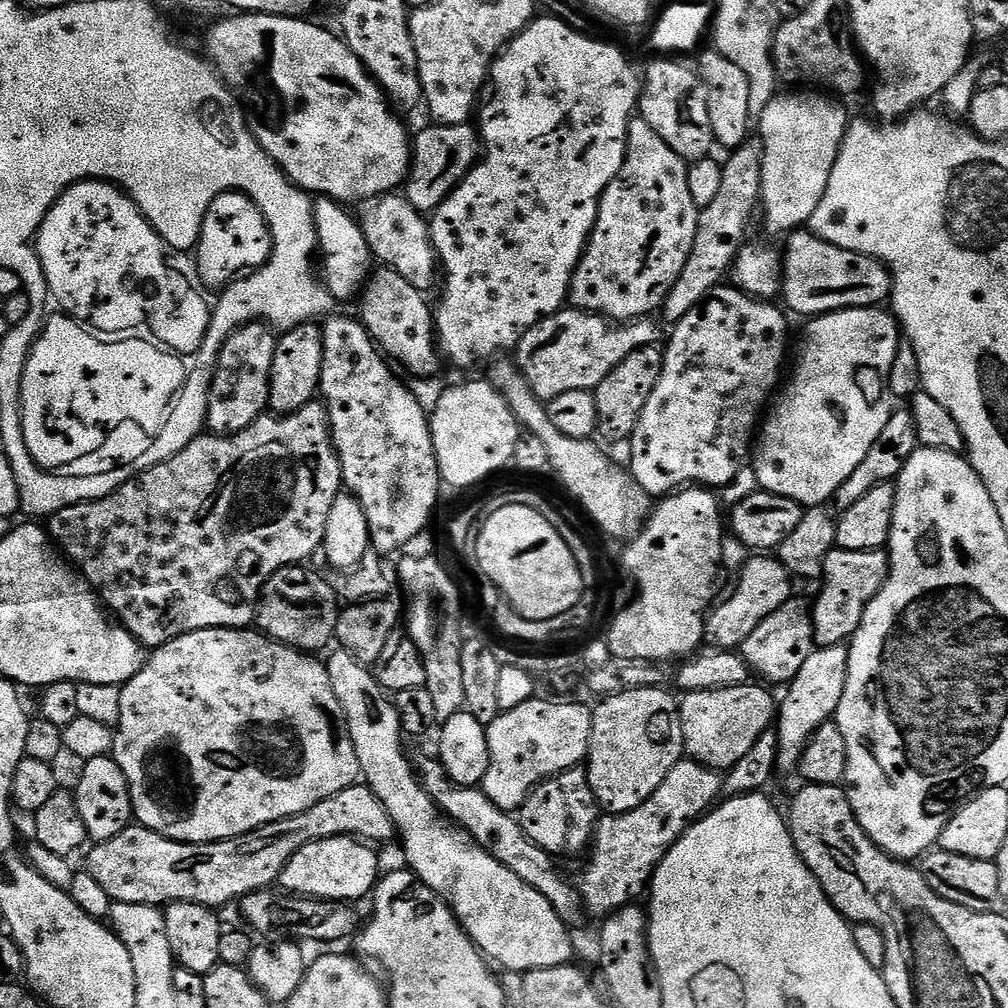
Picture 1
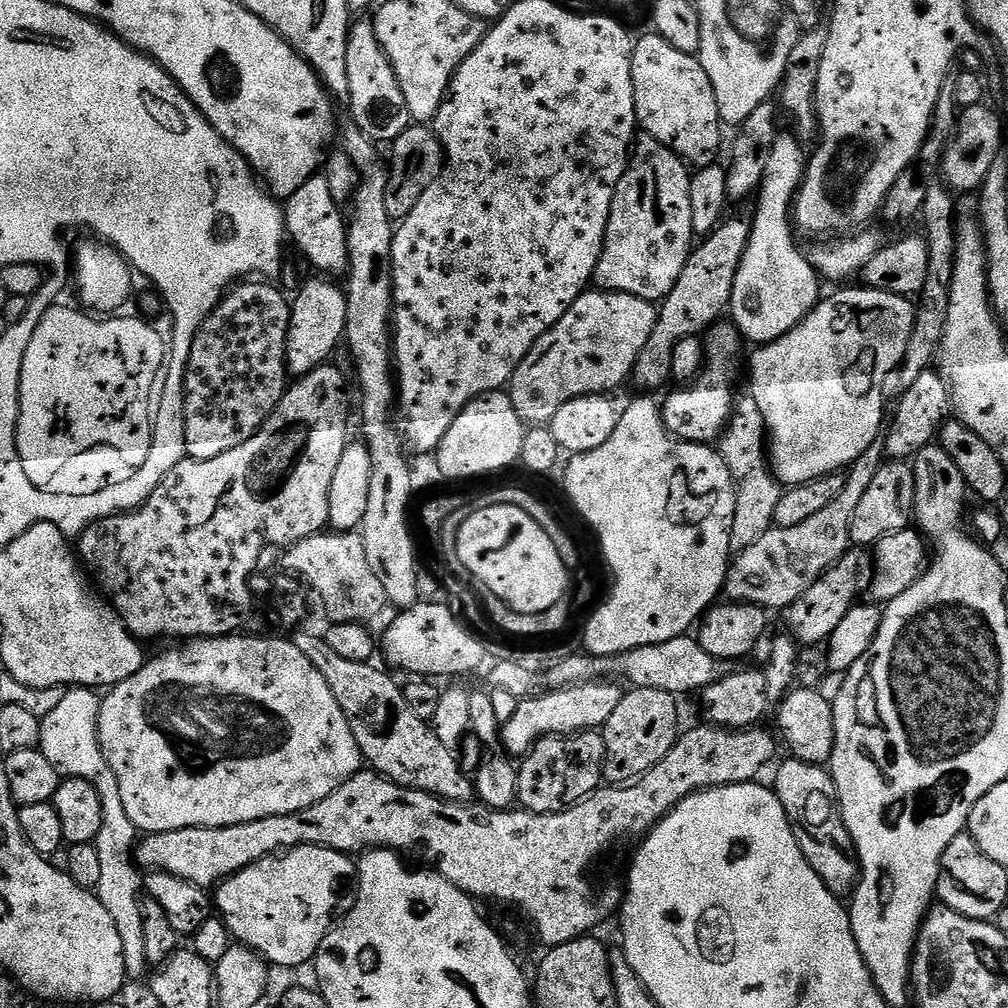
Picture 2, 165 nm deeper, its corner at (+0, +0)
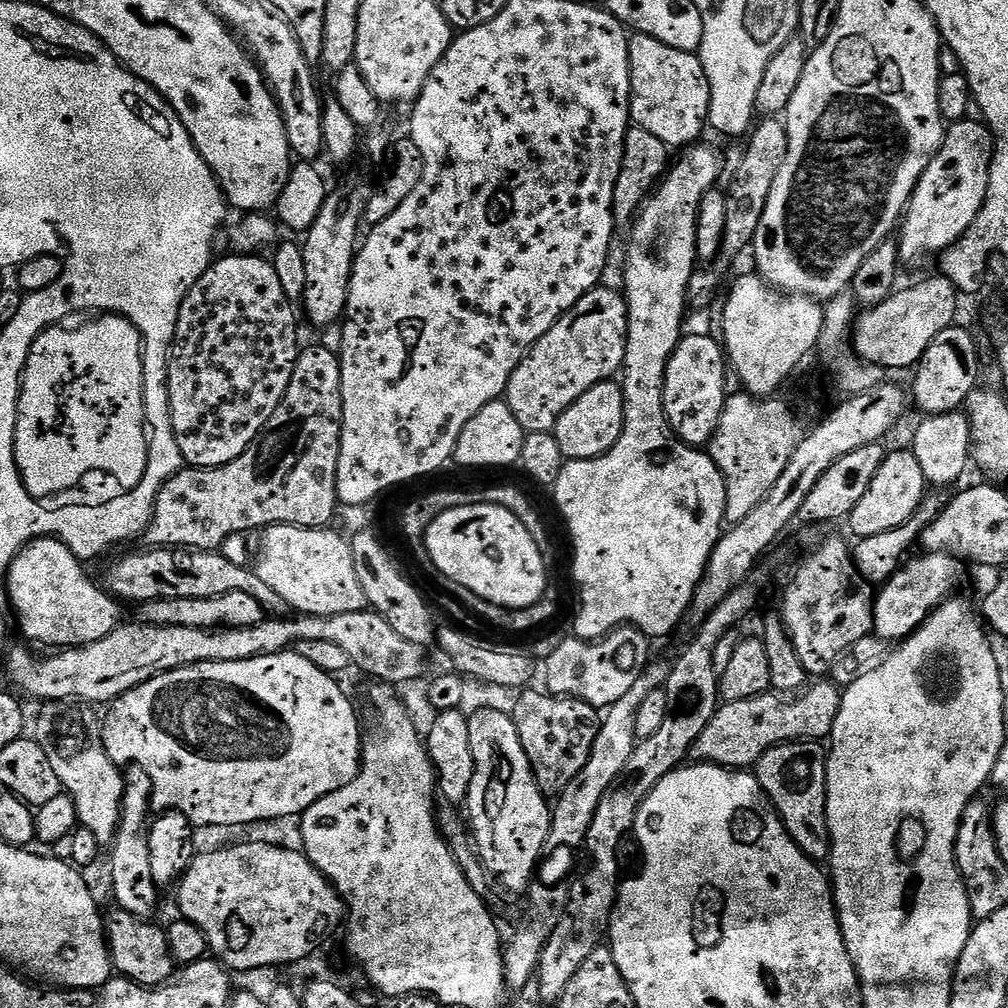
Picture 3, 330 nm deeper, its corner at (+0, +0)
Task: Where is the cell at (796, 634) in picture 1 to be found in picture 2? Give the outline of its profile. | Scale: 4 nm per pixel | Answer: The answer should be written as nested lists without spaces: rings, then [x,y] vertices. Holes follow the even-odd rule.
[[[849,550],[845,552],[842,559],[833,568],[827,568],[818,578],[818,582],[814,582],[814,586],[810,586],[810,590],[806,590],[806,594],[802,594],[802,598],[798,598],[788,608],[783,609],[782,616],[789,628],[787,631],[801,645],[823,645],[832,637],[835,628],[841,624],[842,618],[846,618],[846,614],[850,614],[852,607],[861,599],[866,588],[864,567],[867,564],[869,567],[870,564],[869,553],[867,556],[864,552],[867,551]]]

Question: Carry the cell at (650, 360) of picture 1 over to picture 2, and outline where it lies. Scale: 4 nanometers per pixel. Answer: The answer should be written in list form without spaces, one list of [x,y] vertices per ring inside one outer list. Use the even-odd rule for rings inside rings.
[[[747,215],[745,217],[731,216],[721,220],[715,230],[709,232],[693,247],[682,274],[678,274],[678,282],[674,282],[674,290],[670,290],[670,294],[664,297],[659,305],[654,330],[650,330],[650,339],[646,341],[646,346],[642,346],[642,354],[638,354],[632,367],[631,383],[634,382],[638,387],[644,388],[640,390],[652,390],[648,388],[660,388],[664,383],[669,383],[672,380],[672,367],[674,366],[674,346],[678,346],[678,342],[682,342],[687,336],[699,337],[701,334],[707,333],[708,329],[723,317],[720,315],[723,312],[725,315],[729,311],[734,290],[734,278],[738,278],[740,263],[752,233],[752,221]]]

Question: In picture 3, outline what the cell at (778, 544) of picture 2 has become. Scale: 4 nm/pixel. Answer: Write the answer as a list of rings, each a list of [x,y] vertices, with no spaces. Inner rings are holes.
[[[653,659],[627,694],[618,698],[618,702],[611,704],[603,713],[598,738],[594,738],[594,750],[590,754],[590,762],[586,762],[582,774],[578,774],[574,783],[566,786],[566,790],[555,797],[550,834],[546,838],[546,846],[542,846],[542,857],[545,861],[556,860],[563,852],[568,852],[571,848],[579,849],[583,845],[586,834],[590,830],[590,822],[594,822],[594,810],[598,810],[598,802],[602,802],[610,786],[614,786],[618,774],[626,770],[626,762],[630,762],[630,754],[634,754],[638,743],[636,735],[638,709],[642,707],[642,702],[649,694],[654,694],[654,690],[667,685],[672,666],[671,659]]]

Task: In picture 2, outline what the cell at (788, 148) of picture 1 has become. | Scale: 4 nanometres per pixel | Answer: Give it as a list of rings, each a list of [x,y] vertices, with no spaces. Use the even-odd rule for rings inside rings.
[[[786,132],[786,135],[780,134],[777,135],[774,150],[770,150],[770,162],[766,162],[766,174],[762,178],[758,189],[758,199],[760,201],[756,204],[756,216],[751,217],[752,221],[752,233],[750,234],[750,242],[746,246],[744,251],[744,257],[740,263],[740,269],[738,270],[738,278],[734,278],[734,290],[732,291],[732,303],[730,305],[730,320],[731,323],[736,325],[736,328],[739,329],[741,337],[745,341],[751,342],[753,340],[753,345],[763,346],[770,343],[772,340],[777,340],[782,338],[782,334],[789,332],[794,326],[798,326],[802,322],[802,318],[810,309],[815,308],[817,304],[820,303],[822,299],[822,291],[820,292],[820,284],[822,285],[821,277],[818,275],[815,268],[812,267],[810,261],[808,261],[807,255],[796,245],[796,240],[792,237],[792,232],[794,233],[794,201],[796,198],[796,191],[800,189],[800,183],[804,180],[804,169],[806,167],[806,148],[805,145],[802,145],[795,139],[795,137]]]

